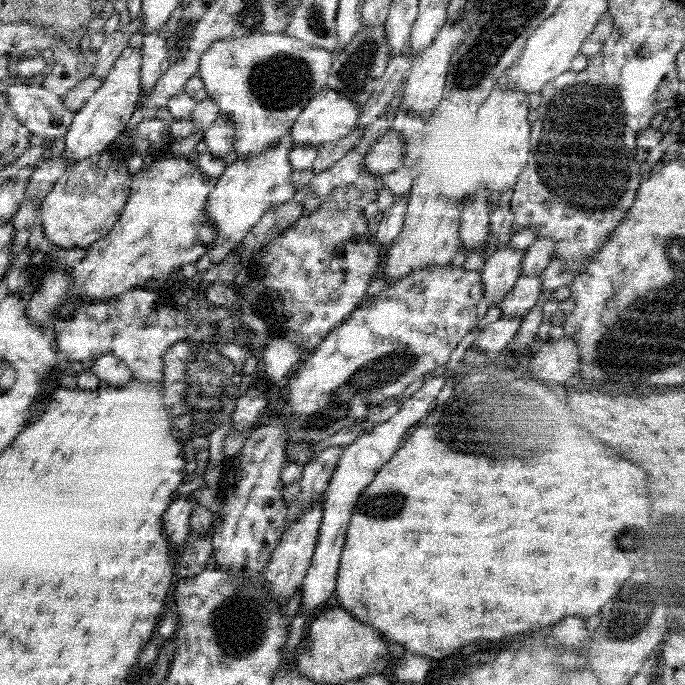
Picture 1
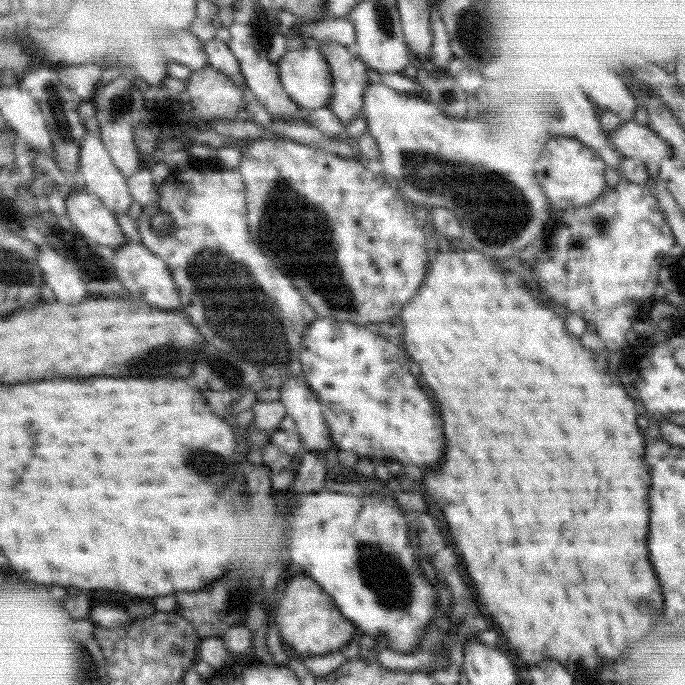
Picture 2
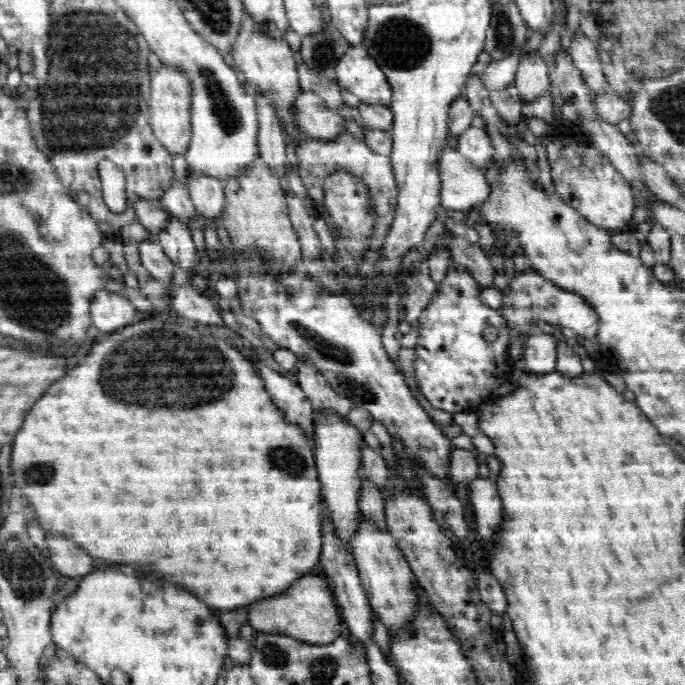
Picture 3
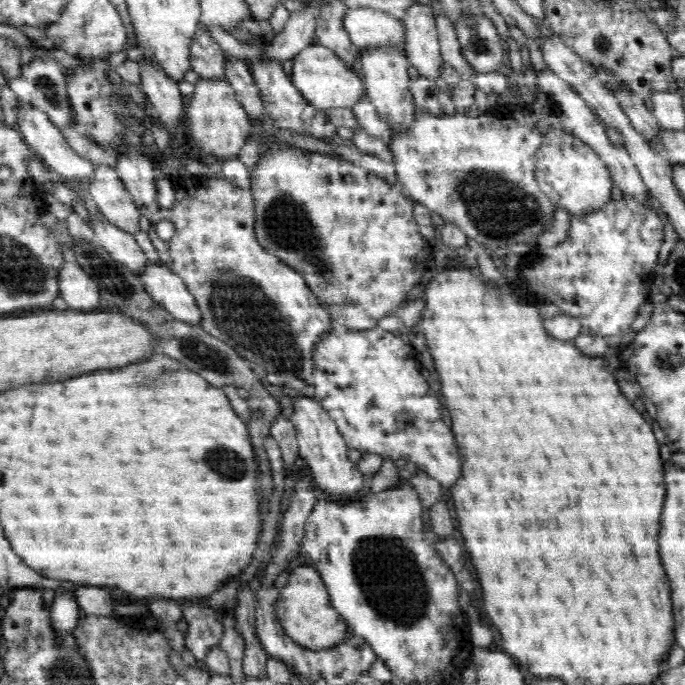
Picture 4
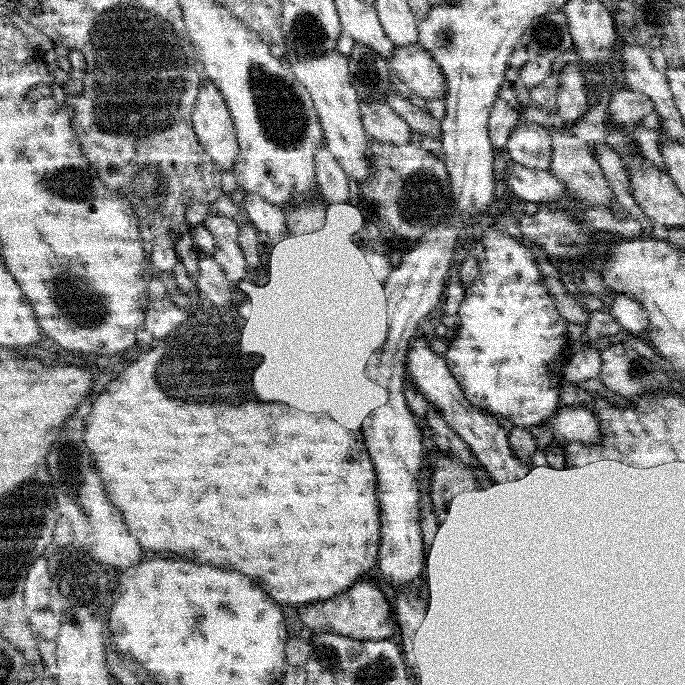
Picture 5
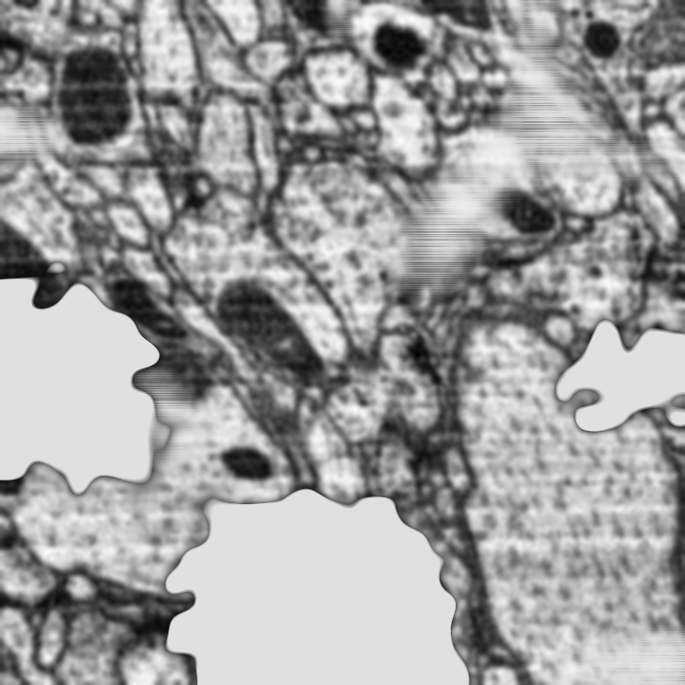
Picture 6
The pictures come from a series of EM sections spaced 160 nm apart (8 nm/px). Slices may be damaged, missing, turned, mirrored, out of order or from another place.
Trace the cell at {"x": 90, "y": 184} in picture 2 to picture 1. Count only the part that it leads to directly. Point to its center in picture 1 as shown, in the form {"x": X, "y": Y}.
{"x": 524, "y": 293}

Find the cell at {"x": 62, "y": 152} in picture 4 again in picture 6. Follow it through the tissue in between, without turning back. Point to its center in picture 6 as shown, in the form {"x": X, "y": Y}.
{"x": 107, "y": 179}

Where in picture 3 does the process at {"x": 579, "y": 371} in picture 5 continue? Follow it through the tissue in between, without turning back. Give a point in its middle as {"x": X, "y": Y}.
{"x": 541, "y": 350}

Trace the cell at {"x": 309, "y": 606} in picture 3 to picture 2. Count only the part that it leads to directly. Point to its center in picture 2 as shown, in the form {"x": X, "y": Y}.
{"x": 306, "y": 618}

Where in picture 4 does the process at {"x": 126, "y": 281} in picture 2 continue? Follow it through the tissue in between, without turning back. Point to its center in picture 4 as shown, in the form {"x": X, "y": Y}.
{"x": 161, "y": 283}

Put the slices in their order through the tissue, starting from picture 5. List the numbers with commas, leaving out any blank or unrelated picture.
5, 3, 1, 6, 4, 2

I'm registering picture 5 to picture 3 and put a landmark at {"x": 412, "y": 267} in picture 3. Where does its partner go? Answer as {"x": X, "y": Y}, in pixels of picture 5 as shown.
{"x": 459, "y": 261}

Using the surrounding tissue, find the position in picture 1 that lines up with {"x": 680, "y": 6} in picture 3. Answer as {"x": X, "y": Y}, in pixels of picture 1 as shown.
{"x": 2, "y": 26}

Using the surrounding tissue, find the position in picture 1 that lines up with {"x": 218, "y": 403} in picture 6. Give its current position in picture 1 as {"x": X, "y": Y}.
{"x": 438, "y": 451}

